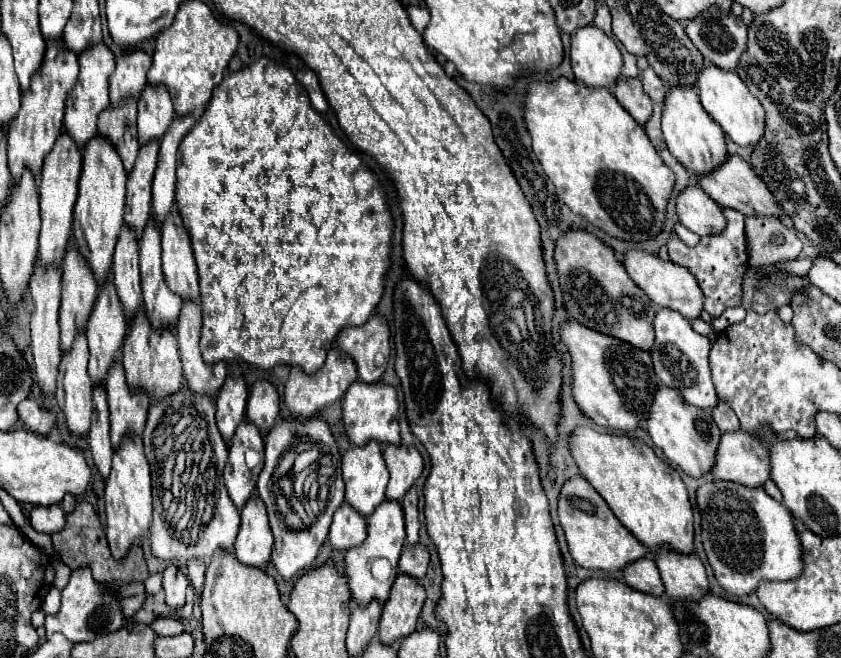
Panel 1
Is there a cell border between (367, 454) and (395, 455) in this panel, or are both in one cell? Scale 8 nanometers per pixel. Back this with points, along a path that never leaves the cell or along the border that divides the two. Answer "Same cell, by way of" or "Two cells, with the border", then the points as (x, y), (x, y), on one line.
Two cells, with the border (383, 446), (383, 456), (385, 459), (385, 464), (387, 465), (389, 471), (389, 481), (386, 487), (385, 498)

